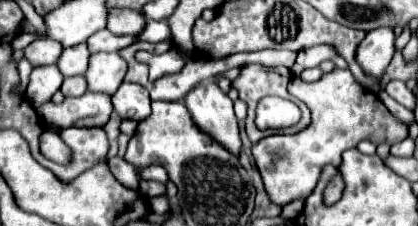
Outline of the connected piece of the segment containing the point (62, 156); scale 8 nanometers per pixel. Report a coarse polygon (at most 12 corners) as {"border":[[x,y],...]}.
{"border":[[41,134],[41,152],[63,166],[71,164],[71,150],[57,134]]}

